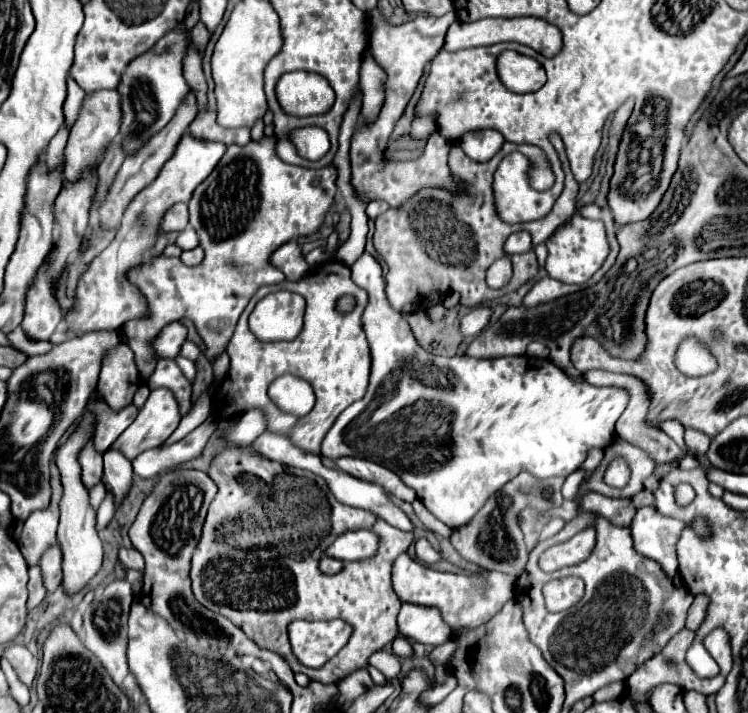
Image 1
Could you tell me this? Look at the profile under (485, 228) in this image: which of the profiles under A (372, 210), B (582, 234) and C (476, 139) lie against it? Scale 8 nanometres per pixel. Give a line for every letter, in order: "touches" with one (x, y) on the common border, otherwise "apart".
A: touches (382, 213)
B: touches (560, 226)
C: touches (470, 157)

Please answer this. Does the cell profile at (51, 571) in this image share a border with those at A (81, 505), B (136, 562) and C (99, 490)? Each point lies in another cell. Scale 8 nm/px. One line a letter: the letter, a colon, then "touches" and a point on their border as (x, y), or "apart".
A: touches (61, 563)
B: apart
C: apart

